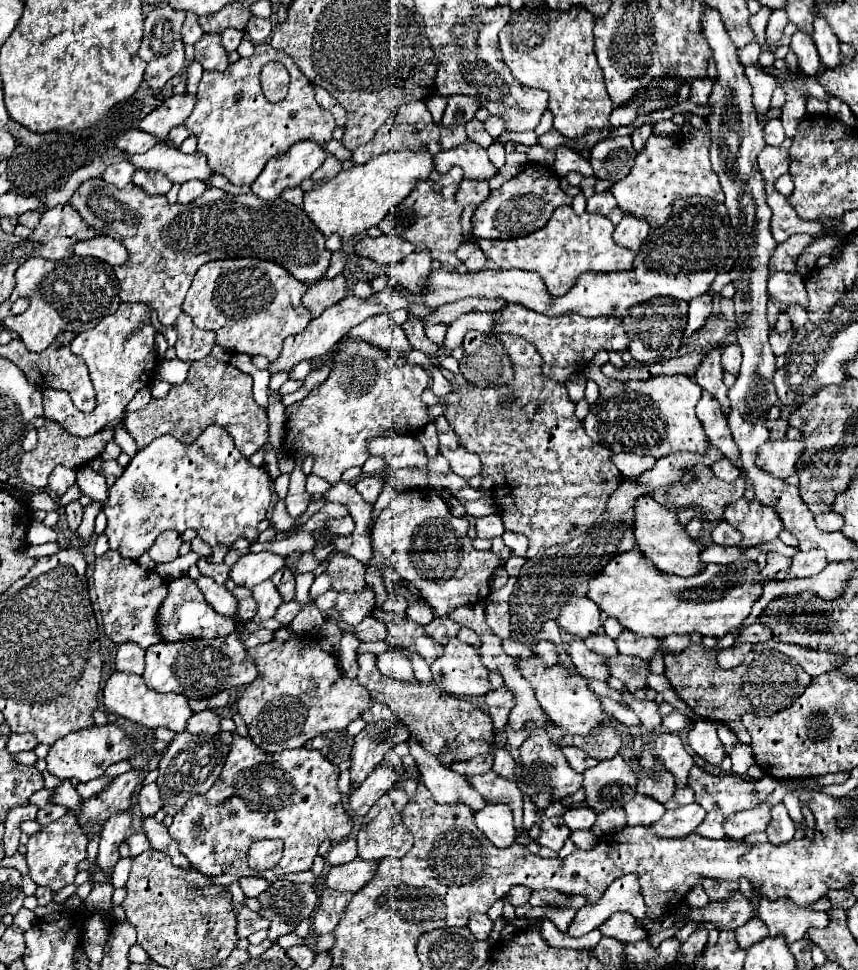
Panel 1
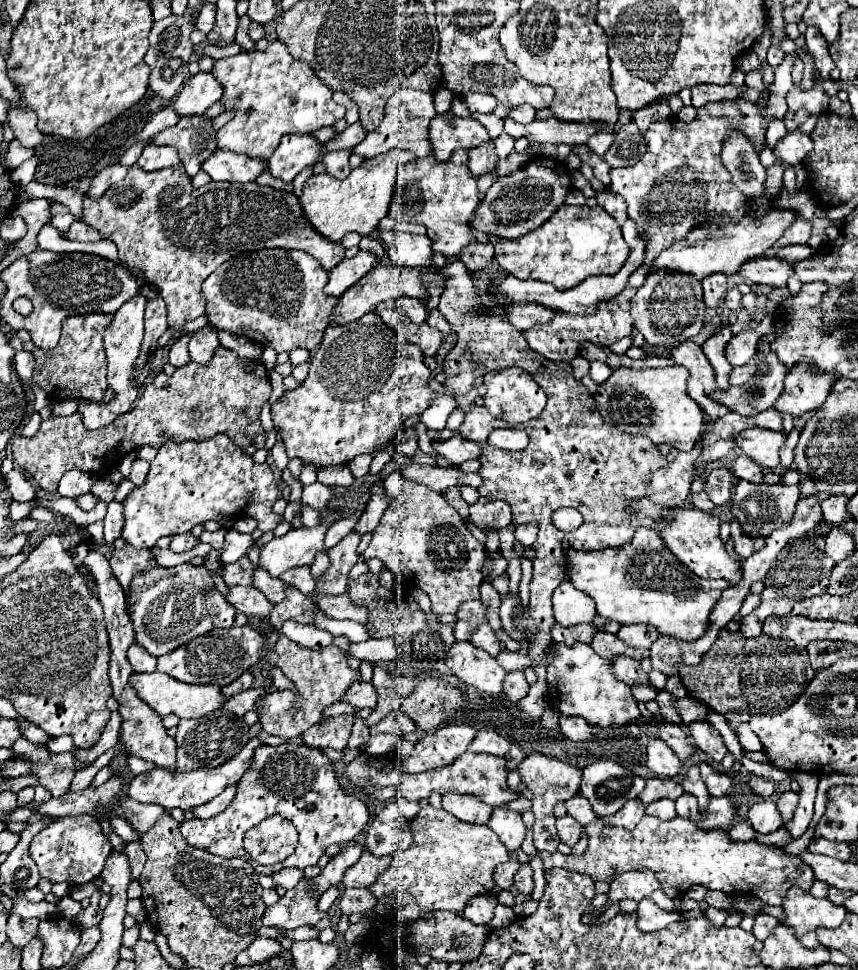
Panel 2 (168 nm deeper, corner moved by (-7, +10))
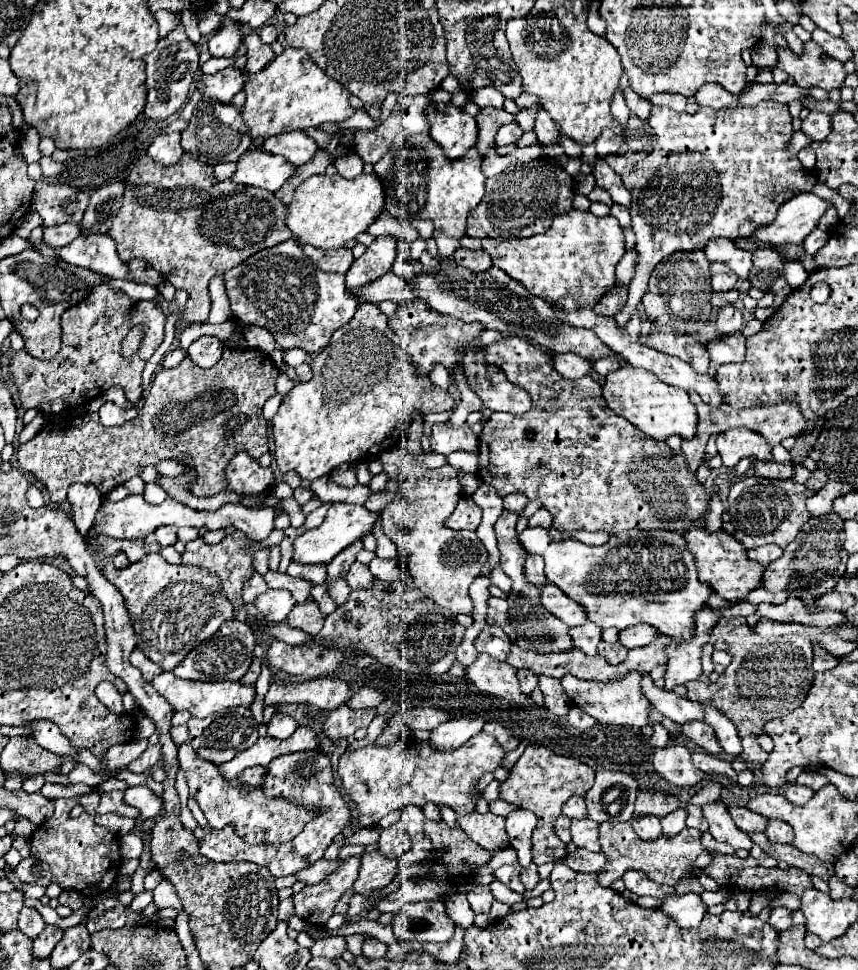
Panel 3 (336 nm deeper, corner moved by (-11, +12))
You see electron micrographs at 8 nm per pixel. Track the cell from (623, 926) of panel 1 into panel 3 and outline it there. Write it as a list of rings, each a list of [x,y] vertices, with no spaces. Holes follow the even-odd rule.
[[[687,893],[687,895],[667,895],[663,897],[663,903],[659,907],[663,913],[669,915],[671,921],[675,921],[675,925],[679,927],[695,927],[699,925],[699,921],[703,919],[703,915],[707,913],[707,907],[703,905],[701,897],[695,893]]]

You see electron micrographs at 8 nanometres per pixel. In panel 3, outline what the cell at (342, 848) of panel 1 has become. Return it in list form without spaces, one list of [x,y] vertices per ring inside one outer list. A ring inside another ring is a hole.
[[[359,855],[347,857],[323,881],[315,885],[305,885],[297,895],[293,895],[297,917],[313,925],[325,925],[325,921],[333,915],[337,901],[357,879],[359,865],[361,865]]]

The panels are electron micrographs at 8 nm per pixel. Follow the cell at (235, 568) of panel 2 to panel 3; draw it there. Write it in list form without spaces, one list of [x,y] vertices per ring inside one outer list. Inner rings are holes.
[[[253,573],[253,575],[243,583],[243,601],[245,601],[245,603],[253,603],[253,599],[255,599],[259,593],[265,593],[265,591],[267,591],[267,583],[265,583],[263,575]]]

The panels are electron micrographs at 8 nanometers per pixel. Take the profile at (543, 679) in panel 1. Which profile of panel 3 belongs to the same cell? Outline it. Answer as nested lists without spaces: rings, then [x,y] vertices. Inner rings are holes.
[[[567,673],[567,677],[561,679],[561,685],[565,689],[565,693],[569,695],[569,699],[583,709],[585,713],[589,713],[591,717],[595,717],[599,723],[603,725],[623,725],[623,727],[645,727],[647,725],[647,707],[649,701],[643,697],[641,693],[641,685],[639,685],[639,673],[625,673],[621,679],[617,681],[589,681],[589,679],[579,679],[571,673]]]

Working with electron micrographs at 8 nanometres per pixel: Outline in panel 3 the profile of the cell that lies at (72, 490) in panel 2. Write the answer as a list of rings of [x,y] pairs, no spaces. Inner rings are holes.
[[[73,483],[73,485],[69,487],[67,501],[69,501],[73,507],[77,507],[75,513],[73,513],[73,521],[75,521],[77,529],[79,529],[79,533],[85,535],[87,529],[93,525],[99,507],[103,505],[99,491],[95,489],[95,485]]]

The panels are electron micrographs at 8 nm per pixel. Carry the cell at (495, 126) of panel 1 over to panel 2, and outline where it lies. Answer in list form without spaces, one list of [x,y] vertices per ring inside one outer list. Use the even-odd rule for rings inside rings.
[[[519,105],[517,109],[513,109],[509,113],[509,117],[513,121],[519,121],[519,123],[533,123],[535,121],[535,109],[533,107],[527,107],[527,105]]]

